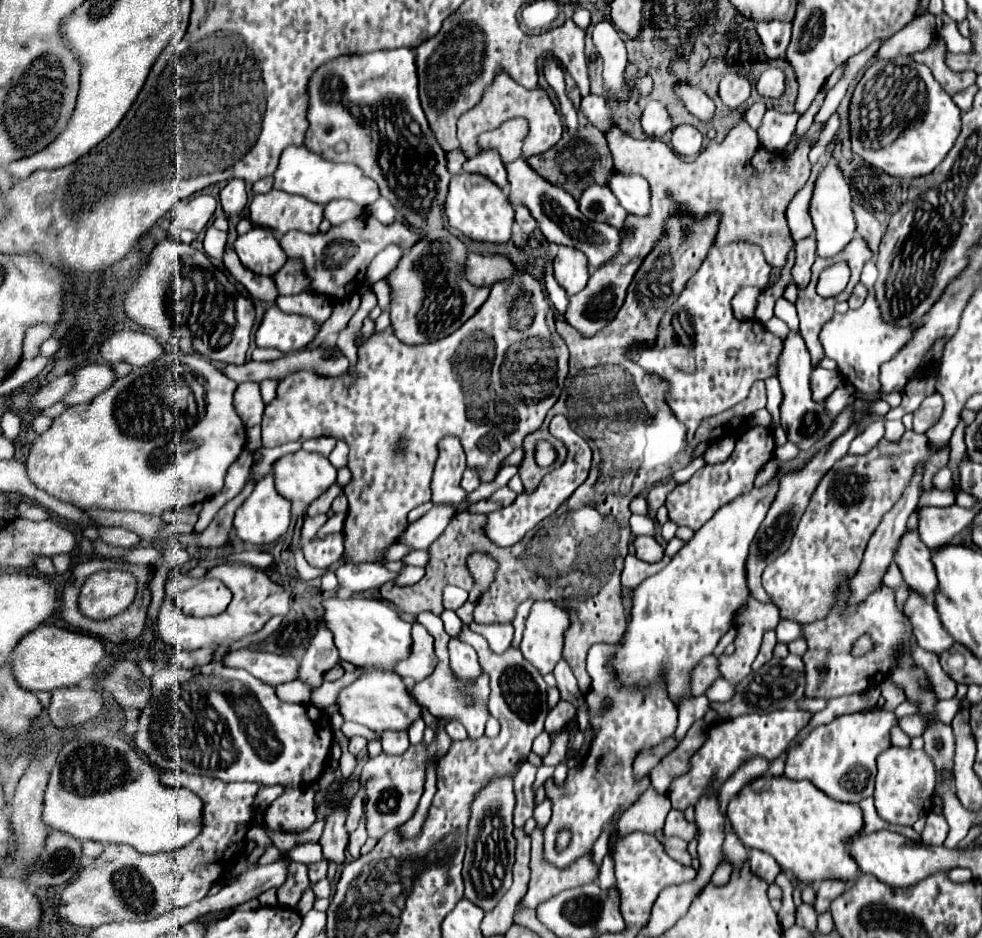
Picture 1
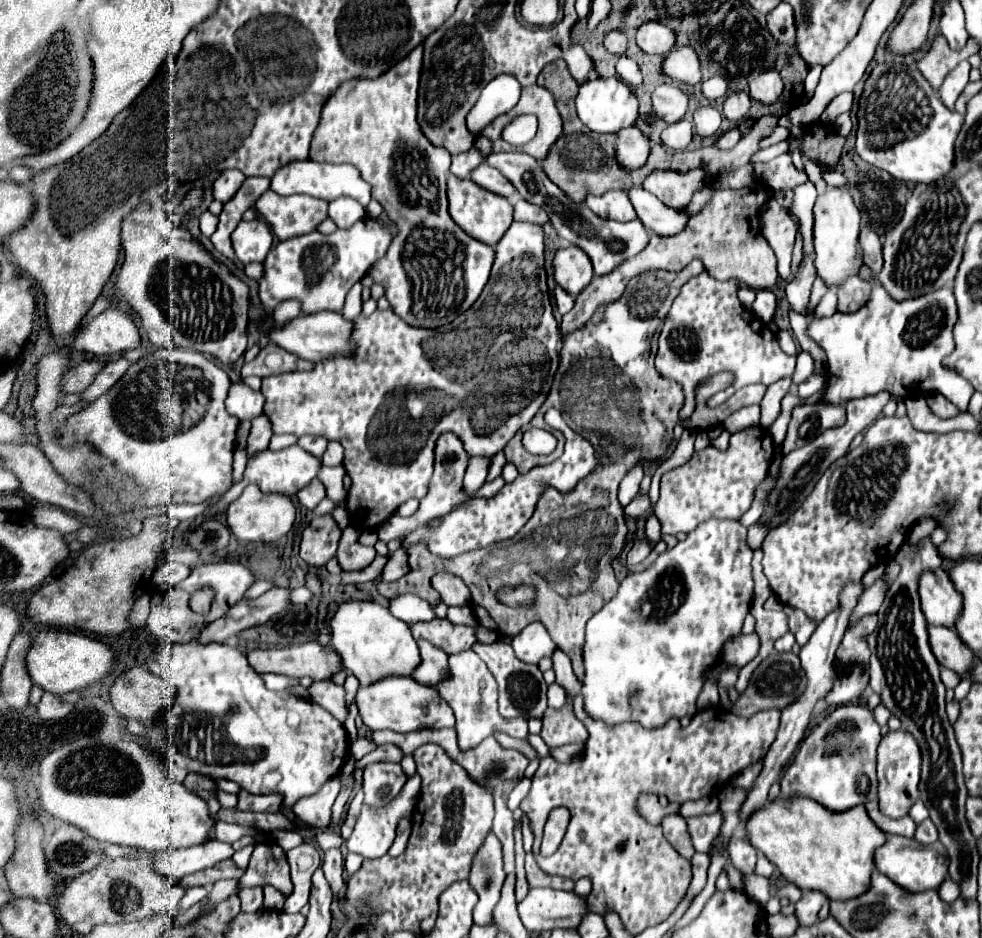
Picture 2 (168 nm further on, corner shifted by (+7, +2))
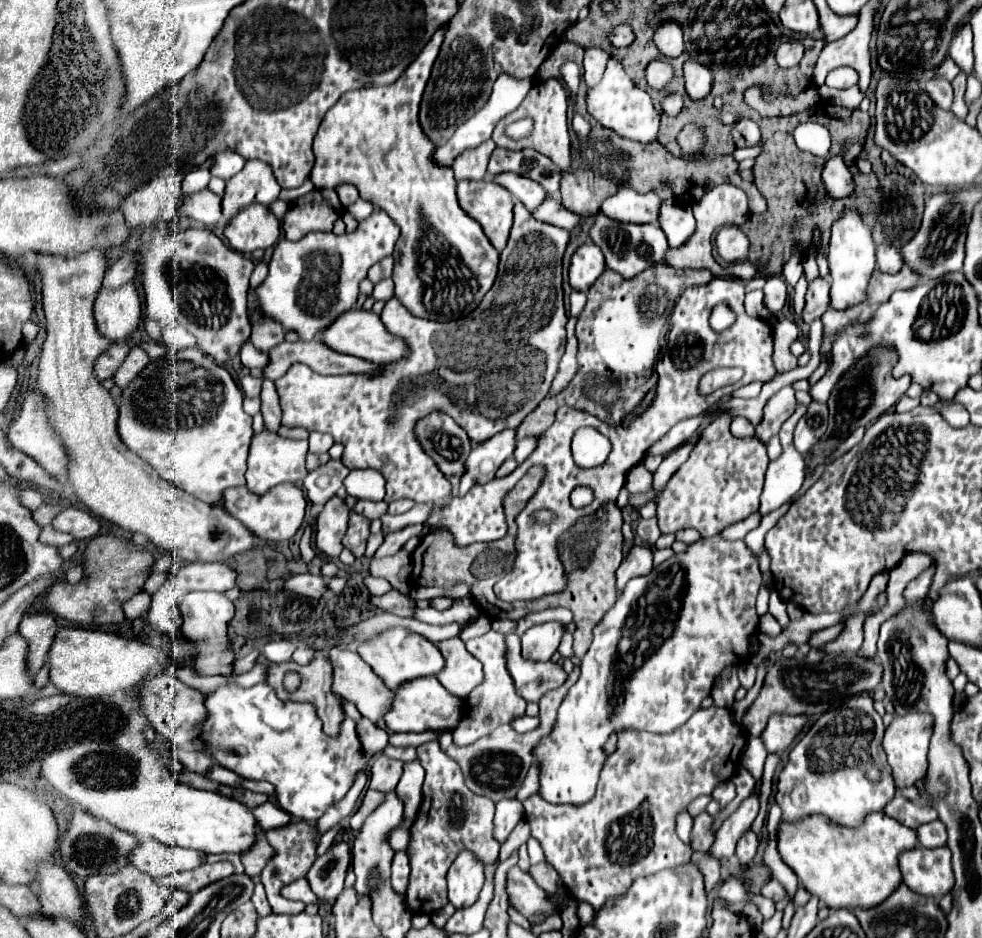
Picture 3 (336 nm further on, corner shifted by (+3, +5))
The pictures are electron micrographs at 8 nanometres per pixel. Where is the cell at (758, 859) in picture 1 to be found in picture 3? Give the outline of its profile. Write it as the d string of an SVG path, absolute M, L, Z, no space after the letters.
M748 830L736 844L736 856L742 864L748 864L756 856L756 850L758 850L758 838L752 830Z

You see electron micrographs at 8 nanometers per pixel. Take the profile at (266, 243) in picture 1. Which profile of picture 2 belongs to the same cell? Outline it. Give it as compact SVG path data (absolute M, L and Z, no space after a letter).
M264 219L240 221L232 233L232 247L242 263L262 263L272 247L272 231Z

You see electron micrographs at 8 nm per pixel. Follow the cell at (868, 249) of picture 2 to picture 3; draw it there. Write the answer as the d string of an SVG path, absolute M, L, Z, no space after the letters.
M878 244L876 246L876 262L882 272L886 274L896 274L902 268L902 256L894 246L888 244Z

